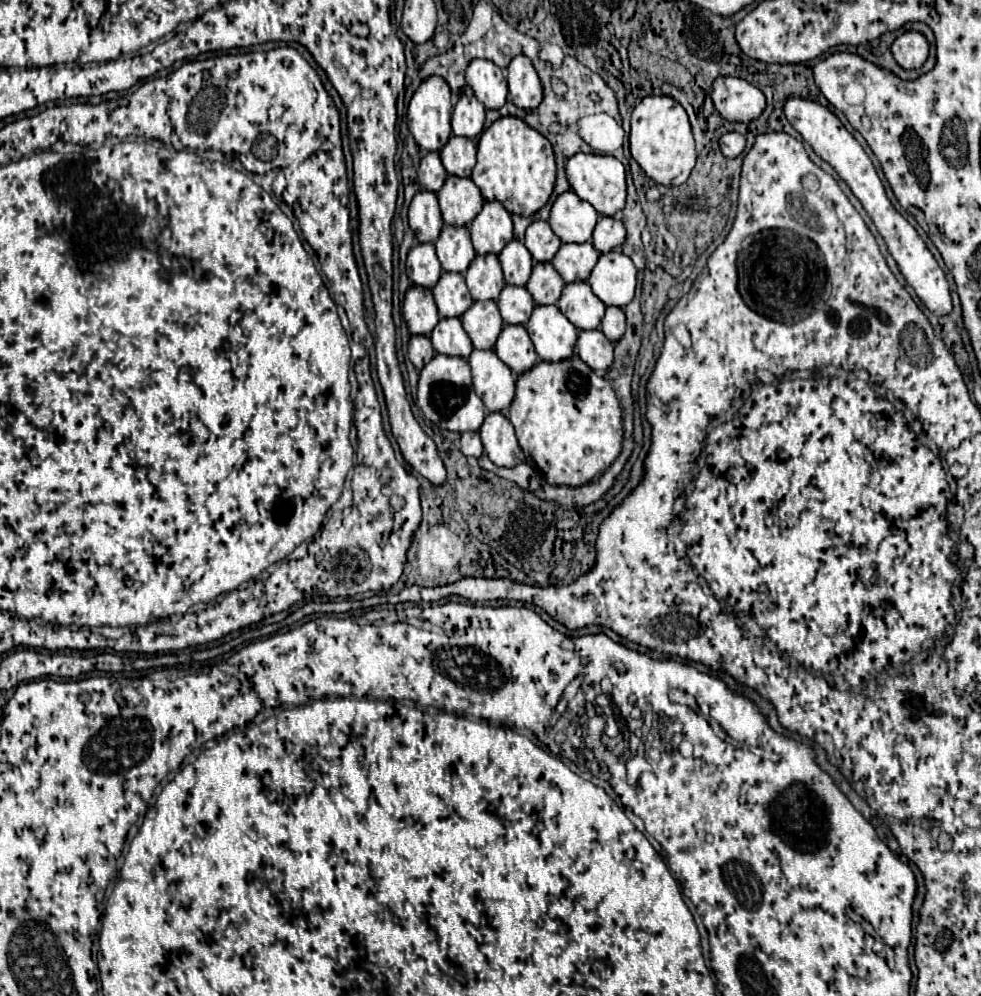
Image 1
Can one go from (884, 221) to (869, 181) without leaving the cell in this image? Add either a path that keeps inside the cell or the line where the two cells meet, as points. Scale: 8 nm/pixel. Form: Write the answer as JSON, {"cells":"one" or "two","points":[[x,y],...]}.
{"cells":"one","points":[[885,220]]}

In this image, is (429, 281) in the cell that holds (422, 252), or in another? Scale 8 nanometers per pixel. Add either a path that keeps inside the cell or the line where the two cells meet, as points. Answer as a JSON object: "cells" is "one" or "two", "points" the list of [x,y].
{"cells":"one","points":[[433,265]]}

